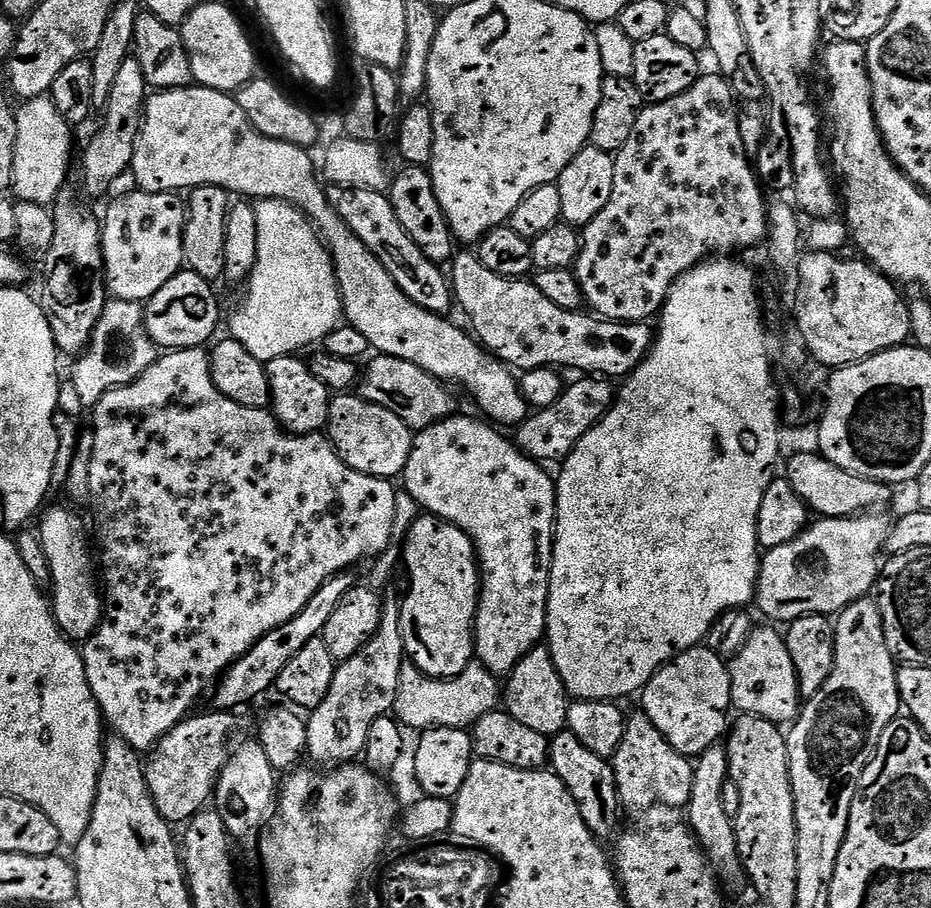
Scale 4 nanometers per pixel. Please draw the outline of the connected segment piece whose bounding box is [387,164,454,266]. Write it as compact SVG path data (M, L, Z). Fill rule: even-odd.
M410 164L401 167L401 172L391 177L390 191L387 193L389 202L394 206L394 214L398 214L398 222L402 222L402 230L414 238L414 246L430 258L430 262L444 266L454 255L454 237L446 214L442 210L442 202L438 202L438 194L434 192L431 171L427 167Z

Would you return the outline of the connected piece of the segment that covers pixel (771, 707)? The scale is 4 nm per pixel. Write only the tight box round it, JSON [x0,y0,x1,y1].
[728,627,802,726]

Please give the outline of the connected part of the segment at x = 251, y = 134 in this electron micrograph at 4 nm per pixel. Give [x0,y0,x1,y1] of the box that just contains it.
[130,86,530,426]

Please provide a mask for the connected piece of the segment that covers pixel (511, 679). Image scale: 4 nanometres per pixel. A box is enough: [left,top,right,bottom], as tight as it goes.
[503,646,569,738]

